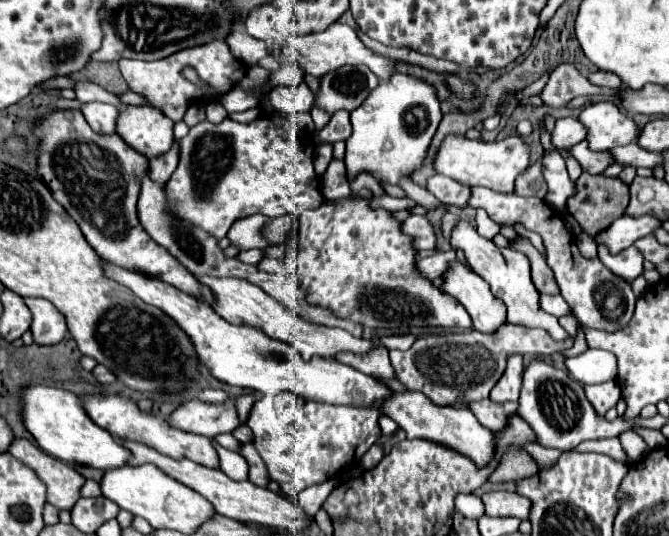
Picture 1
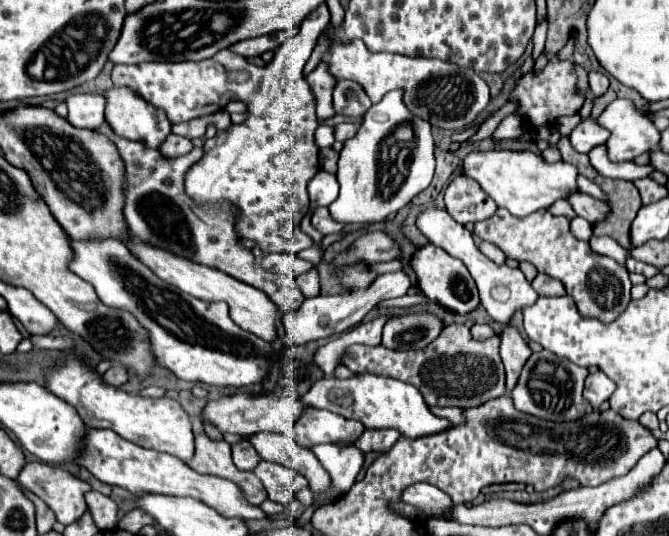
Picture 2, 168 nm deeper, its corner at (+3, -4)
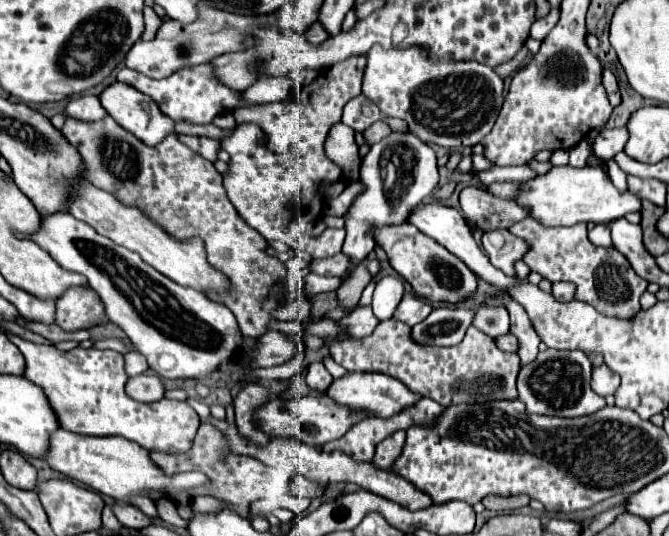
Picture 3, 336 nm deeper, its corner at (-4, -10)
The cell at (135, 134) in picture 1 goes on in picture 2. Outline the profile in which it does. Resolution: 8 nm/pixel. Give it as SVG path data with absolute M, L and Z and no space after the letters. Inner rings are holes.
M112 87L104 93L106 97L106 121L110 123L112 131L124 139L132 139L132 141L140 141L148 147L158 147L162 145L162 141L170 135L172 123L168 121L166 113L162 109L156 109L154 105L148 105L148 101L144 101L134 89L128 87Z

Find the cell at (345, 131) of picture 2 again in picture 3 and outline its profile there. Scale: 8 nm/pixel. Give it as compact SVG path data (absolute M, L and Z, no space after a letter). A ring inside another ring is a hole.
M377 121L377 123L373 123L369 129L363 131L363 137L365 137L365 143L367 143L367 145L373 145L373 143L377 143L379 139L383 139L383 137L389 135L389 133L391 133L391 129L389 129L383 121Z

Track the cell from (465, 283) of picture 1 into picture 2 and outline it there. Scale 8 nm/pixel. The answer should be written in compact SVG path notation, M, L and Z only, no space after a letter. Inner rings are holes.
M426 243L424 247L418 247L416 253L410 259L410 267L416 275L416 283L418 283L420 291L430 301L440 303L440 305L448 307L450 311L454 311L458 315L466 315L466 313L470 313L478 307L480 297L478 297L478 289L476 289L476 283L474 283L472 275L468 273L468 269L462 261L450 257L444 249L436 247L432 243Z

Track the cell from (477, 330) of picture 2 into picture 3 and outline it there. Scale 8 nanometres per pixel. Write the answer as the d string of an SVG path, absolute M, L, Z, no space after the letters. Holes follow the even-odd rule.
M499 335L499 337L495 337L495 345L501 351L517 351L517 343L515 343L513 335Z

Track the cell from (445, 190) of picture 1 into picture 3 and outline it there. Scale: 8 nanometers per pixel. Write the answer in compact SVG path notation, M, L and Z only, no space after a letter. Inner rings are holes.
M477 185L465 187L459 193L459 203L467 223L479 231L493 231L495 227L509 229L511 223L527 217L523 215L523 207L519 207L515 201L495 197L485 187Z

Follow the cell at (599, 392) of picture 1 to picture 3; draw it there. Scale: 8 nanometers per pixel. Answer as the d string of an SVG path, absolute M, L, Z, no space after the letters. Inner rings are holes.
M599 365L593 369L593 379L591 379L591 389L601 395L615 395L615 391L619 389L619 375L615 375L611 369Z

